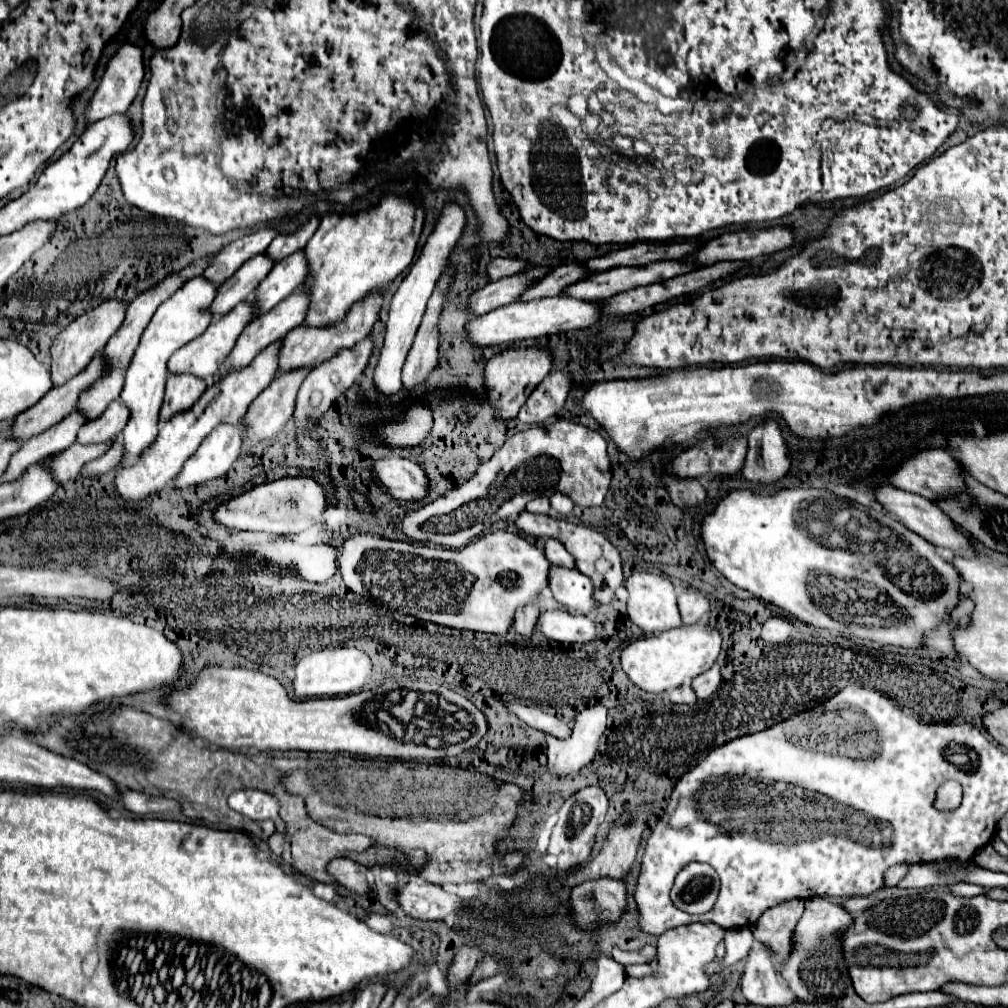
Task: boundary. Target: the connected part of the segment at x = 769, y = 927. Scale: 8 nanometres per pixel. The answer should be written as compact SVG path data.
M804 899L786 901L784 905L766 909L756 921L756 925L750 927L754 933L754 939L774 951L774 957L778 963L784 963L790 955L792 931L802 917L804 909Z

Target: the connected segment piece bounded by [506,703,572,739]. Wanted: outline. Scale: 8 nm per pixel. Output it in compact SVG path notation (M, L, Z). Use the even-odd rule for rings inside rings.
M506 703L506 707L516 715L520 717L524 723L528 723L530 727L542 731L542 733L548 733L548 735L554 735L558 739L564 739L564 737L570 737L570 727L564 725L562 721L558 721L554 715L548 715L544 713L540 707L526 707L526 705L520 705L520 703Z

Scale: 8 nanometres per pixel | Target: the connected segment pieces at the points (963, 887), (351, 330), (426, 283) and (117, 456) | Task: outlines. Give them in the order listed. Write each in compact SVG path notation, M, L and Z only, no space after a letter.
M956 883L950 887L952 893L968 898L978 895L986 895L986 888L971 883Z
M380 289L380 293L372 293L372 297L366 297L364 301L360 301L360 305L352 305L352 313L348 313L348 317L340 321L340 325L328 325L328 329L308 329L308 325L298 325L296 329L292 329L292 333L286 335L284 345L280 349L280 371L290 371L308 365L316 367L334 357L340 349L354 347L358 341L370 335L378 319L382 301L384 301L384 289Z
M446 201L444 203L444 209L434 225L434 231L430 233L426 245L422 247L420 251L420 257L418 261L414 263L414 267L410 269L408 277L402 281L400 289L396 291L394 299L392 299L392 307L390 307L390 317L388 317L388 331L386 331L386 339L384 339L384 345L382 345L382 351L380 351L380 361L378 361L378 367L374 371L374 381L380 389L382 395L390 397L394 395L396 391L402 389L402 381L400 381L400 371L402 371L402 365L406 361L406 353L416 337L416 331L418 331L418 325L420 325L420 319L426 311L426 303L436 287L436 281L440 279L442 271L446 269L448 265L448 257L452 253L452 249L456 247L460 235L462 235L462 229L466 225L466 211L464 207L458 203L458 201Z
M114 443L112 449L110 449L108 453L104 453L102 457L98 457L98 459L94 459L94 461L90 461L88 465L84 465L84 469L82 469L82 477L96 477L96 475L104 475L104 473L108 473L110 469L118 467L122 455L124 455L122 445L120 445L120 443Z

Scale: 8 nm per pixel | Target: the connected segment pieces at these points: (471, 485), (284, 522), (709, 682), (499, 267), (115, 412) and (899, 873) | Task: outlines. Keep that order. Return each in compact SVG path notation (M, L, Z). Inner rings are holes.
M566 419L532 427L528 431L510 437L492 455L492 459L480 465L480 469L468 483L464 483L458 489L452 489L444 497L436 499L434 503L414 513L398 517L394 523L396 527L398 525L402 527L404 537L408 539L434 543L448 549L460 549L478 535L490 531L490 527L496 521L516 519L516 515L524 511L524 505L538 495L550 497L552 493L564 493L576 505L582 507L600 505L610 489L610 479L612 479L612 467L606 447L608 443L598 431L570 423ZM456 511L466 511L470 517L470 525L468 527L462 525L446 531L440 529L438 521L442 517L450 517L450 513Z
M284 477L272 483L258 485L242 495L236 495L216 505L212 517L216 523L228 529L292 535L302 533L304 529L314 525L324 525L324 509L328 509L328 505L330 501L326 497L326 491L314 477Z
M714 665L712 669L708 669L706 673L698 675L698 677L692 681L692 689L696 691L696 697L698 697L698 699L706 699L708 695L712 695L712 693L718 689L720 681L722 681L722 677L720 677L720 667Z
M494 259L486 273L490 277L490 281L496 281L496 279L502 279L502 277L510 277L510 275L516 275L520 271L524 271L530 263L528 261L522 261L522 259Z
M112 401L112 405L108 405L108 409L100 417L86 421L86 425L78 433L78 443L90 445L90 443L102 443L112 439L124 429L128 417L130 417L128 407L122 401Z
M894 865L884 873L884 887L896 887L900 883L900 879L904 879L904 875L908 873L910 865Z

